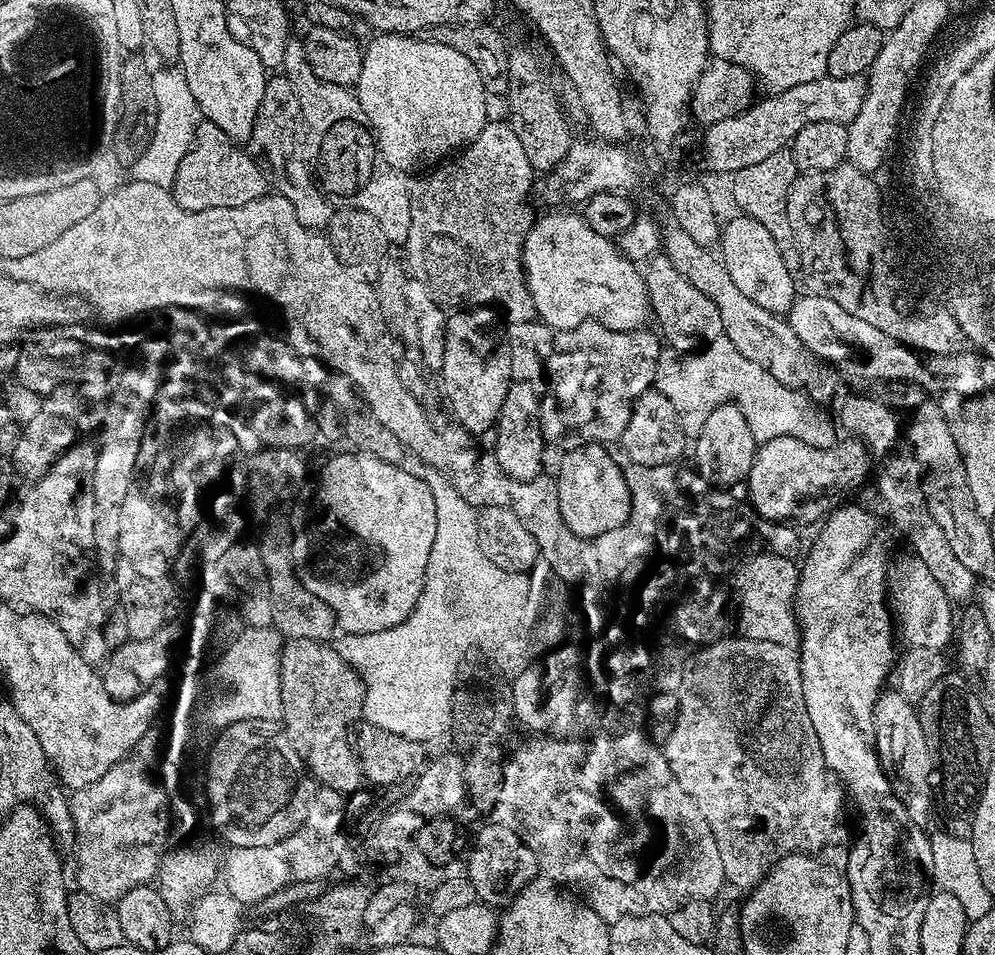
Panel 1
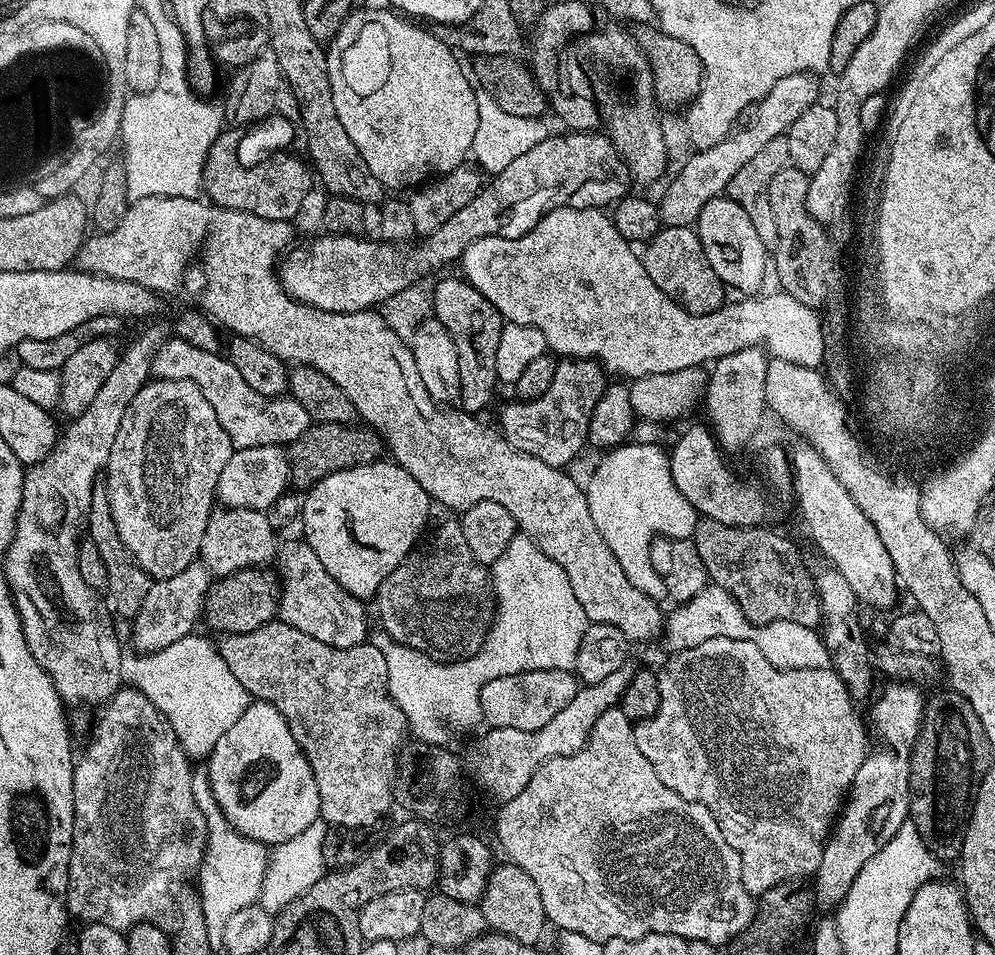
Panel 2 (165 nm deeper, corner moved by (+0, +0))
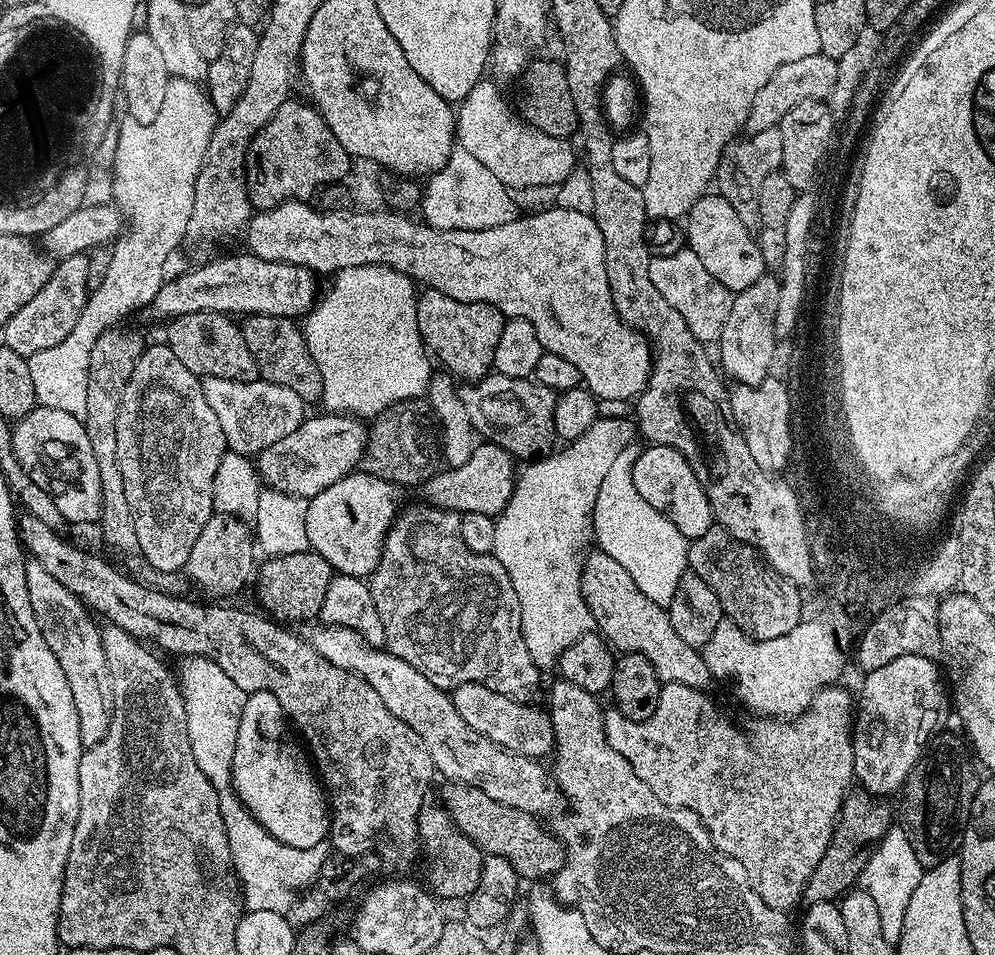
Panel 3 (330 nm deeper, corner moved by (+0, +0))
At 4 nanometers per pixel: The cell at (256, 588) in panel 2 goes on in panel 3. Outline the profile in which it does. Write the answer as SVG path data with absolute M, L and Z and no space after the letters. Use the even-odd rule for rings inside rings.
M311 550L285 556L273 556L263 562L265 564L261 568L259 565L254 576L256 596L261 604L259 607L277 622L315 621L320 615L322 601L326 599L326 590L330 590L330 582L334 575L330 562L326 562L322 554Z

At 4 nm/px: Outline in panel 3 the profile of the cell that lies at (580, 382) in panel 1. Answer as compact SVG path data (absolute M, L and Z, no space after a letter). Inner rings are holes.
M493 371L475 382L468 382L459 389L462 406L470 414L470 422L477 437L506 450L513 459L524 462L537 459L551 451L556 440L553 426L557 393L537 384L535 379L519 380Z

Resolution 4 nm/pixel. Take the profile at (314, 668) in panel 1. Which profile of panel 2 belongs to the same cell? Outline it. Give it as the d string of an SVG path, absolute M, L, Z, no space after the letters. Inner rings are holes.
M273 622L250 634L225 635L218 650L230 666L234 678L242 682L249 697L273 704L286 718L294 742L310 762L310 770L318 782L320 820L336 830L368 828L380 820L394 804L394 785L398 780L398 757L409 735L408 720L388 693L386 658L375 642L365 642L349 648L326 646L302 630L283 622Z

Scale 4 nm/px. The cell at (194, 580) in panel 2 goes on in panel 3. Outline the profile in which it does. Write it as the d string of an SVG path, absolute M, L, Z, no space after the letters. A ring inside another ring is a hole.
M212 514L205 519L202 526L202 534L194 541L194 550L190 550L190 558L186 565L186 573L197 584L204 588L205 597L208 598L228 598L234 592L238 591L244 583L251 581L254 576L254 564L252 568L252 548L254 552L254 532L245 521L238 516L221 516Z

